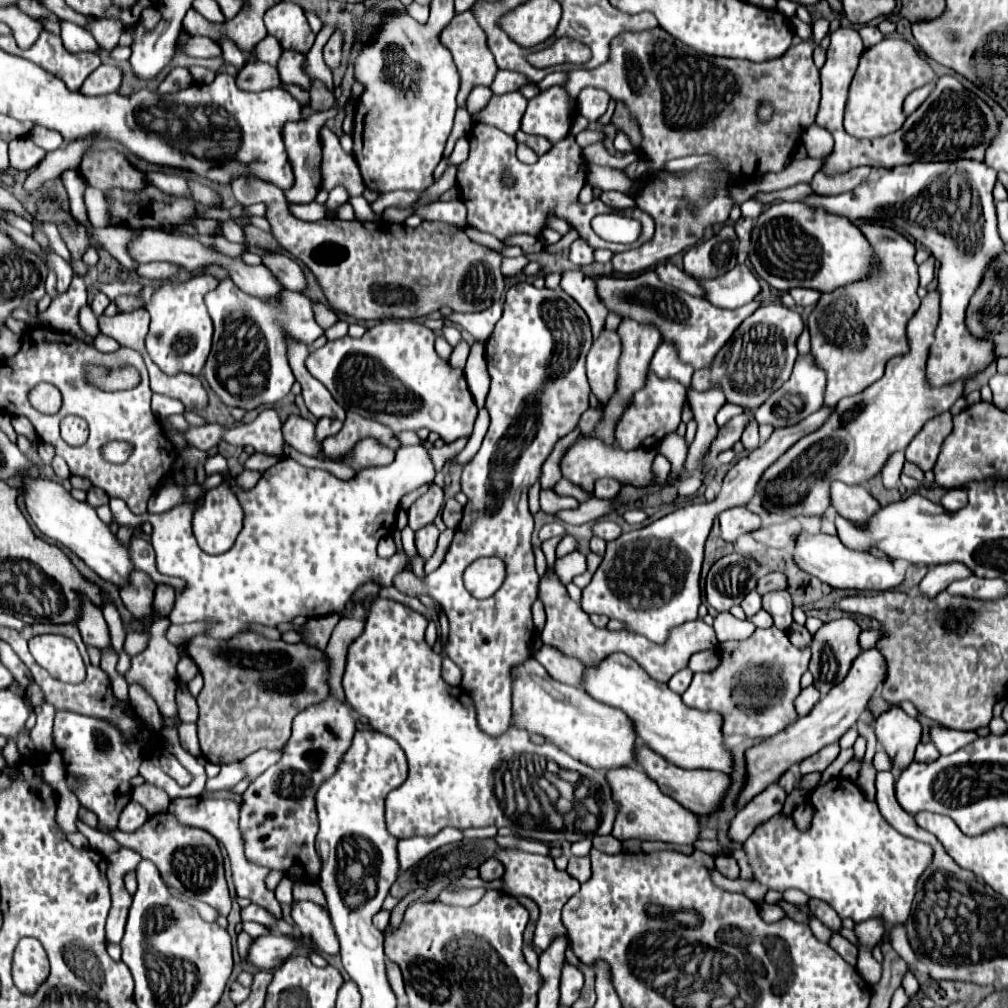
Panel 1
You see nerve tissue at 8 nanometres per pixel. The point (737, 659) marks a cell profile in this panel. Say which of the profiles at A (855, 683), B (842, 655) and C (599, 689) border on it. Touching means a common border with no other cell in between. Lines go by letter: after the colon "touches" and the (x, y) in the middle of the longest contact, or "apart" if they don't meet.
A: touches (781, 730)
B: touches (810, 657)
C: touches (705, 710)

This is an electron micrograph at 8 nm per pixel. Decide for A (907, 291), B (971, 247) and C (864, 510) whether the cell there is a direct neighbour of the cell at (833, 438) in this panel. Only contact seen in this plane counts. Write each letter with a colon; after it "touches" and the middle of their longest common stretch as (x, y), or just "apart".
A: touches (889, 358)
B: touches (930, 347)
C: touches (842, 482)

